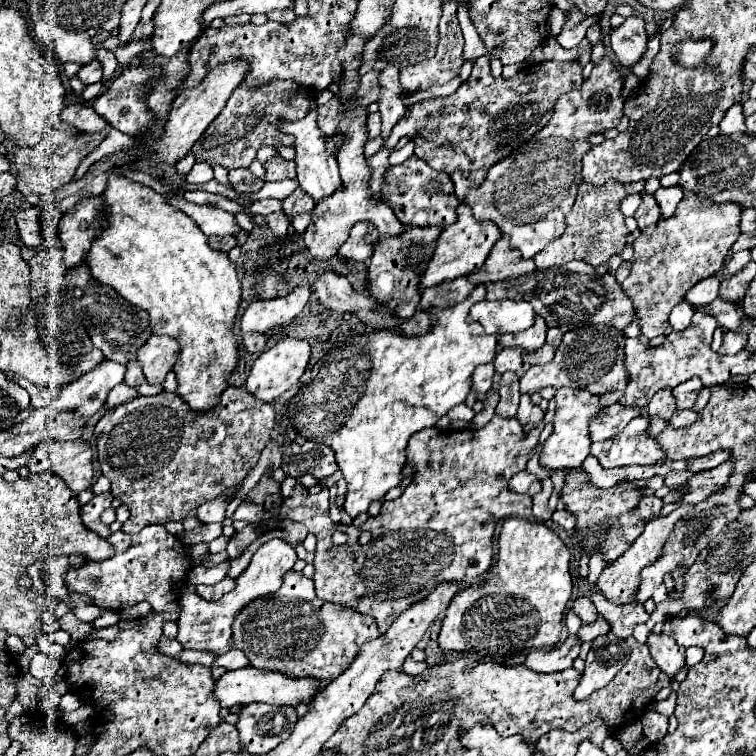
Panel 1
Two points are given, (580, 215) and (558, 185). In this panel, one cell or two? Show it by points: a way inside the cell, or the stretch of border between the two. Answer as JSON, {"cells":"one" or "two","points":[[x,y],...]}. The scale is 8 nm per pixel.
{"cells":"two","points":[[541,253],[544,249],[547,249],[547,246],[554,239],[560,238],[566,230],[567,214],[575,203],[580,183],[583,181]]}

